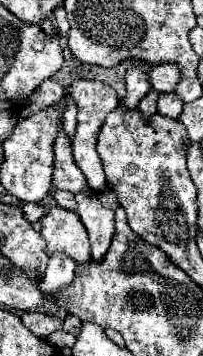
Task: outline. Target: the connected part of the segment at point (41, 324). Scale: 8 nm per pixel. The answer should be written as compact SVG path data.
M25 312L21 316L23 325L27 327L35 336L47 339L49 333L63 329L63 321L55 315L47 315L37 312Z

